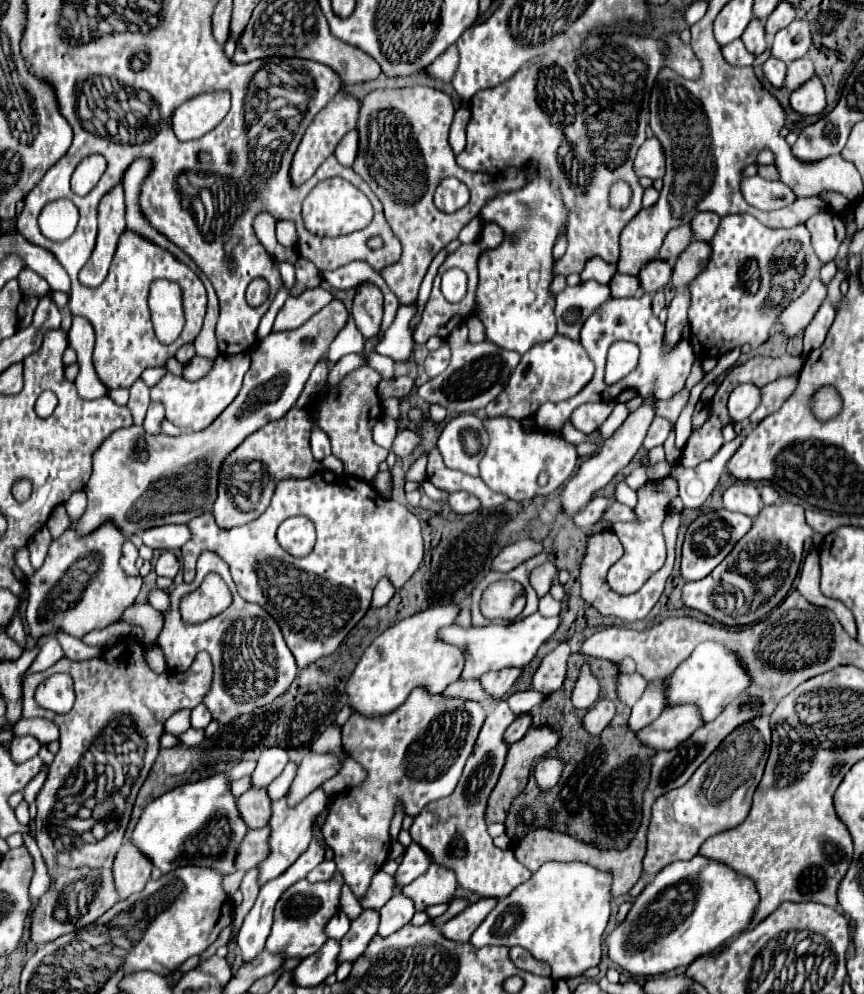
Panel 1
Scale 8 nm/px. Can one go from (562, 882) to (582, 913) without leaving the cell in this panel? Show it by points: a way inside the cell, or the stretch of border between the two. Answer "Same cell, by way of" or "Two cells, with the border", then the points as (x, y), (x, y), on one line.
Same cell, by way of (569, 897)

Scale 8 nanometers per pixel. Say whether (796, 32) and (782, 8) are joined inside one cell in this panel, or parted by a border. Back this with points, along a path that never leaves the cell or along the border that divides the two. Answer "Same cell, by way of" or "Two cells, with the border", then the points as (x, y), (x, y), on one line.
Two cells, with the border (769, 45), (772, 43), (773, 37), (781, 29), (788, 27), (796, 18)

